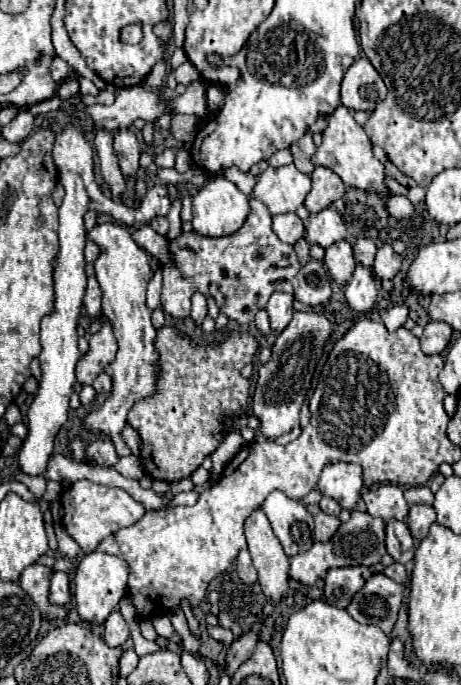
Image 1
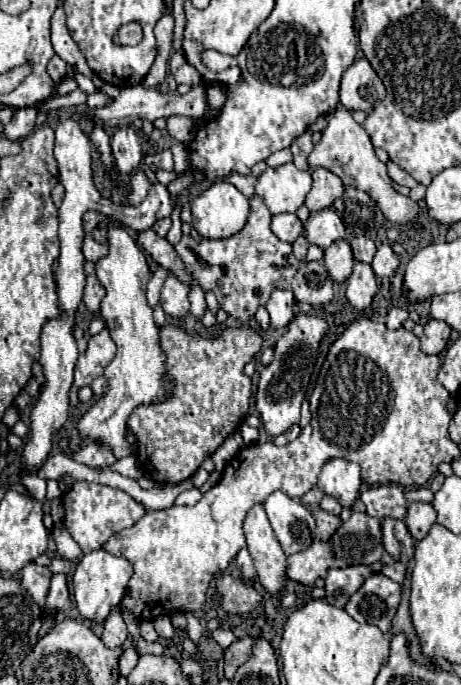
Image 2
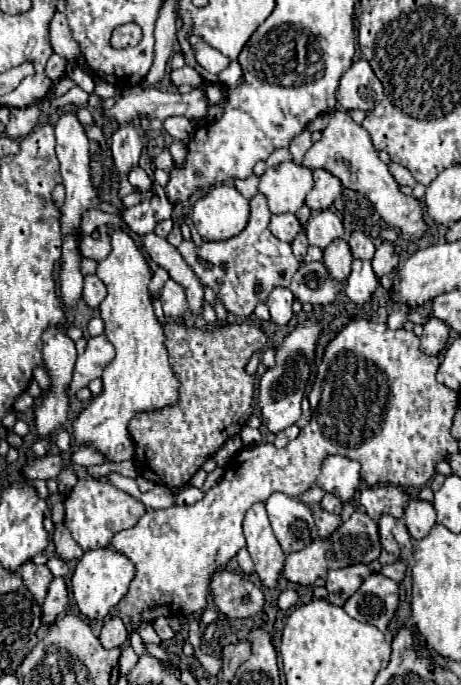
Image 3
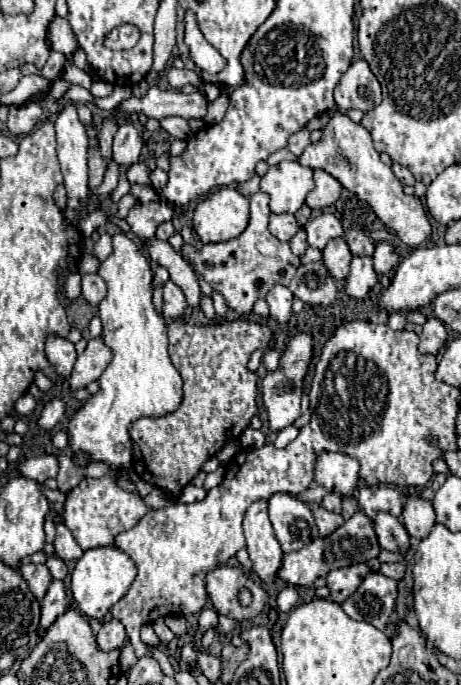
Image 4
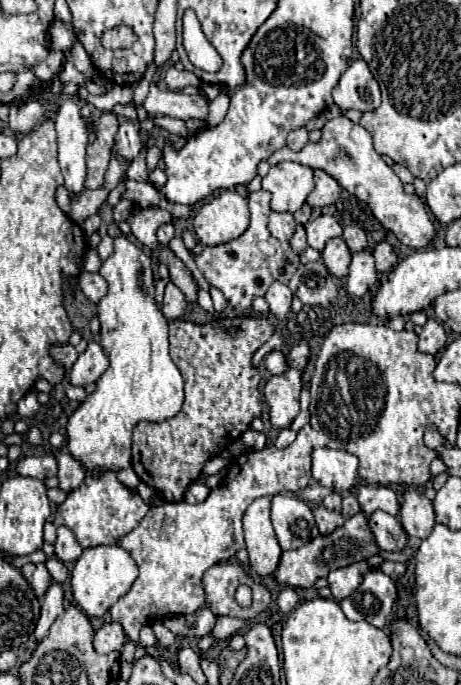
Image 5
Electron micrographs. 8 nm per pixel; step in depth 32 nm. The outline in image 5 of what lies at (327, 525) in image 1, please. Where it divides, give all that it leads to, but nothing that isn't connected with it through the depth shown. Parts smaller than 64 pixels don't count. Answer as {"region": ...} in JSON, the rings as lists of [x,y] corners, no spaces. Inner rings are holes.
{"region":[[[322,504],[314,508],[314,516],[316,516],[316,526],[318,526],[318,530],[320,530],[322,536],[334,532],[338,526],[344,524],[342,514],[338,514],[338,512],[330,512],[330,510],[326,510]]]}

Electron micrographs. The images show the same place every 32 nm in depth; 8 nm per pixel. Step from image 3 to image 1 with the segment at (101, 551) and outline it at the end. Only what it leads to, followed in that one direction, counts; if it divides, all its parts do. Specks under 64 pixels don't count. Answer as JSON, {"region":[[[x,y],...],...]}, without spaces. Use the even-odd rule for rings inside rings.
{"region":[[[90,552],[82,558],[82,562],[78,564],[76,570],[76,610],[80,620],[90,622],[90,624],[104,624],[104,620],[110,616],[110,612],[118,606],[120,598],[126,594],[128,590],[128,564],[118,558],[118,556],[110,556],[104,552]]]}

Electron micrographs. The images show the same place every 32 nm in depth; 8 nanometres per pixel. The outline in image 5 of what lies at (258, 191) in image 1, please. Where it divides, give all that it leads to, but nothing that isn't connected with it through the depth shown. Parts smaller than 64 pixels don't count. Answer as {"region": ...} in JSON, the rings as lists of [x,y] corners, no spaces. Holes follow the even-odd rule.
{"region":[[[280,162],[262,178],[262,190],[272,194],[270,208],[274,212],[296,212],[314,190],[312,168],[298,162]]]}

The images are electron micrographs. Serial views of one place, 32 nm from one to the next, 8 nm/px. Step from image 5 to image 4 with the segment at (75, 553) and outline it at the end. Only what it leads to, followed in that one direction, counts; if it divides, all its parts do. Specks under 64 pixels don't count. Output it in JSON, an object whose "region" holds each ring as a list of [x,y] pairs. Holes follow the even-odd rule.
{"region":[[[58,524],[56,526],[56,540],[54,540],[54,548],[56,548],[56,554],[64,560],[64,562],[70,562],[70,560],[78,560],[84,552],[82,548],[78,546],[78,542],[74,540],[72,532],[64,526],[64,524]]]}

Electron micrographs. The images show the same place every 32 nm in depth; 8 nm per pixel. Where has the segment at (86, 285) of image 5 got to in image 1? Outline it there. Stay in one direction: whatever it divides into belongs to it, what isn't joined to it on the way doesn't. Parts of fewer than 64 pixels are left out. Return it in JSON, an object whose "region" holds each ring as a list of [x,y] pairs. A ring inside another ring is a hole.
{"region":[[[92,276],[88,278],[88,286],[86,286],[86,296],[84,296],[84,308],[92,318],[100,318],[102,316],[102,290],[98,286],[98,280]]]}

